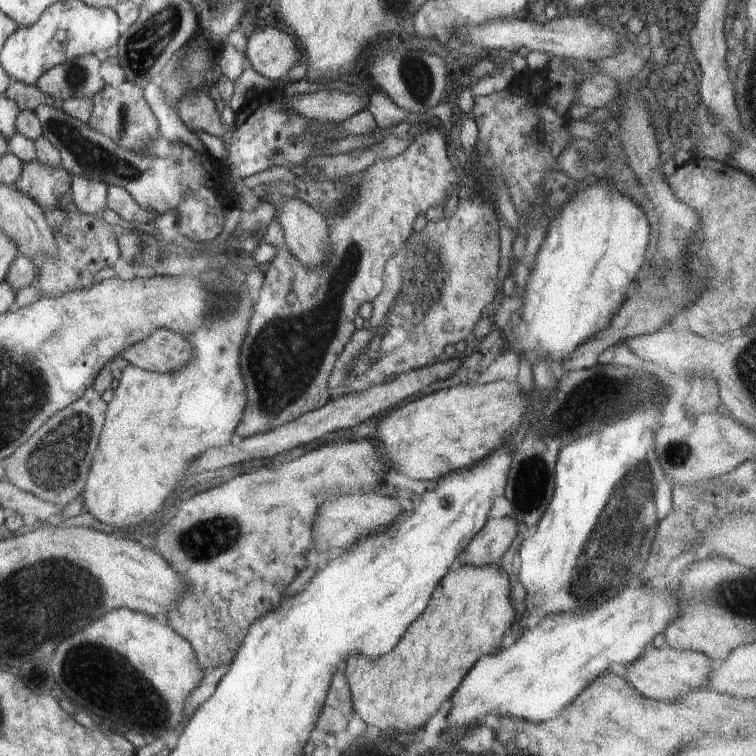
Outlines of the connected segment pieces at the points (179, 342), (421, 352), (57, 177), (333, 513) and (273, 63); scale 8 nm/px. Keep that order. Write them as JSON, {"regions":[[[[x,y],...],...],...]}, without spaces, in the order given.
{"regions":[[[[159,329],[143,343],[135,344],[120,356],[130,365],[155,373],[176,372],[193,358],[189,340],[180,333]]],[[[470,196],[469,199],[460,199],[458,209],[451,218],[442,218],[436,222],[428,222],[426,228],[420,233],[413,232],[407,239],[402,251],[397,252],[387,263],[383,272],[383,289],[380,294],[370,303],[373,311],[368,322],[355,331],[351,341],[346,344],[344,350],[338,355],[335,365],[328,379],[329,401],[339,399],[352,393],[361,393],[367,391],[372,385],[379,385],[392,377],[397,377],[408,371],[430,365],[436,358],[448,348],[448,344],[457,345],[460,341],[470,340],[472,342],[472,330],[476,322],[482,316],[482,310],[490,302],[496,300],[496,280],[498,280],[499,257],[499,219],[494,210],[494,204],[486,196]]],[[[35,159],[23,164],[20,179],[14,186],[31,197],[42,210],[52,210],[71,190],[71,178],[63,167],[52,168]]],[[[379,492],[342,495],[340,498],[332,499],[328,504],[324,504],[322,514],[320,514],[319,509],[315,528],[313,529],[316,534],[313,544],[316,544],[316,548],[320,548],[320,550],[328,550],[328,548],[348,549],[349,547],[354,547],[361,540],[381,535],[387,531],[391,527],[391,524],[401,516],[403,510],[402,505],[397,500],[382,496]]],[[[266,26],[247,38],[246,59],[258,74],[279,81],[289,76],[294,63],[300,59],[300,50],[288,33]]]]}

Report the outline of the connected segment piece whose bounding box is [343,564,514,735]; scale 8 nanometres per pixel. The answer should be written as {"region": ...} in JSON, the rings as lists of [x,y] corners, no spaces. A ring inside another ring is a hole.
{"region":[[[457,564],[452,569],[450,569],[444,578],[440,580],[440,584],[436,586],[436,590],[432,592],[432,598],[428,602],[428,608],[426,612],[414,620],[410,624],[410,628],[406,630],[406,634],[402,636],[402,640],[396,644],[392,649],[392,652],[389,652],[386,656],[377,658],[375,660],[368,659],[362,655],[352,655],[346,660],[345,665],[343,666],[343,673],[345,674],[346,680],[349,684],[349,690],[351,691],[351,703],[353,704],[353,710],[356,711],[356,714],[368,724],[372,724],[374,728],[378,728],[380,732],[383,732],[386,735],[389,735],[393,732],[400,732],[400,734],[406,734],[406,732],[414,732],[413,734],[419,735],[420,728],[430,720],[430,716],[456,692],[456,688],[460,686],[462,678],[466,676],[466,672],[476,664],[476,660],[484,654],[495,655],[498,654],[498,651],[501,649],[500,644],[502,644],[502,636],[507,627],[509,627],[513,622],[514,617],[514,607],[510,603],[510,581],[508,575],[499,568],[496,570],[490,567],[473,567],[472,565]]]}

